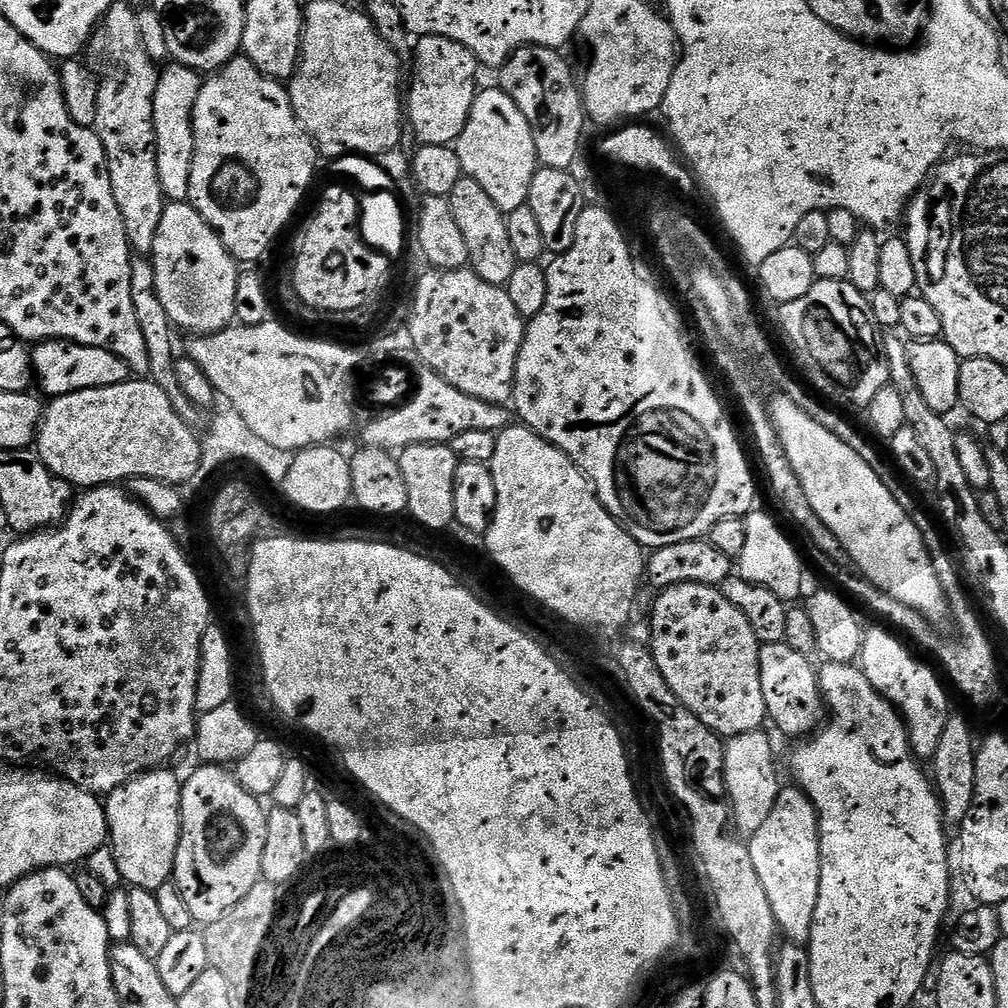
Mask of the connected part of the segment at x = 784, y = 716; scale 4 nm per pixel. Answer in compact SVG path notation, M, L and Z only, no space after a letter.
M787 642L765 644L760 649L762 698L766 698L768 720L774 722L782 733L795 738L811 735L821 723L820 711L823 713L826 708L820 695L817 665L812 665L808 658Z

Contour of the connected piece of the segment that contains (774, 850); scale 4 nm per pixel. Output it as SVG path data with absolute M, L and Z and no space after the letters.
M799 786L791 787L781 787L774 810L770 810L766 822L751 833L747 845L754 871L770 901L770 910L774 910L779 935L785 941L804 946L814 926L814 906L818 906L820 819L808 795Z

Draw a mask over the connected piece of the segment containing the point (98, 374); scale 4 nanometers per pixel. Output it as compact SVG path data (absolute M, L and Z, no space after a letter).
M41 340L31 349L32 371L38 381L39 391L45 397L65 396L78 390L94 390L121 384L130 379L126 362L110 350L98 346L75 344L73 340Z

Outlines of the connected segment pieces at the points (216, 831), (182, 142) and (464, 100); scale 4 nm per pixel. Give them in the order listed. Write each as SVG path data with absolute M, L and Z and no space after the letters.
M201 763L200 768L196 768L189 774L188 780L183 781L180 789L180 837L178 838L178 848L176 857L174 858L174 866L172 867L172 880L178 886L178 890L182 894L183 901L186 906L190 906L190 914L193 921L197 925L207 926L215 922L218 918L222 918L234 906L238 906L238 902L242 902L242 898L246 898L246 894L250 894L250 890L254 890L254 886L262 879L260 871L262 870L262 849L266 846L266 818L268 813L265 805L257 797L251 796L244 787L236 781L235 775L227 767L219 764Z
M168 62L159 69L158 86L154 90L154 138L158 182L162 182L164 199L184 202L190 194L190 166L194 166L194 102L198 102L201 73L175 62Z
M421 36L417 39L416 65L406 88L406 124L412 127L417 145L455 145L474 106L478 91L476 68L476 55L450 38Z

